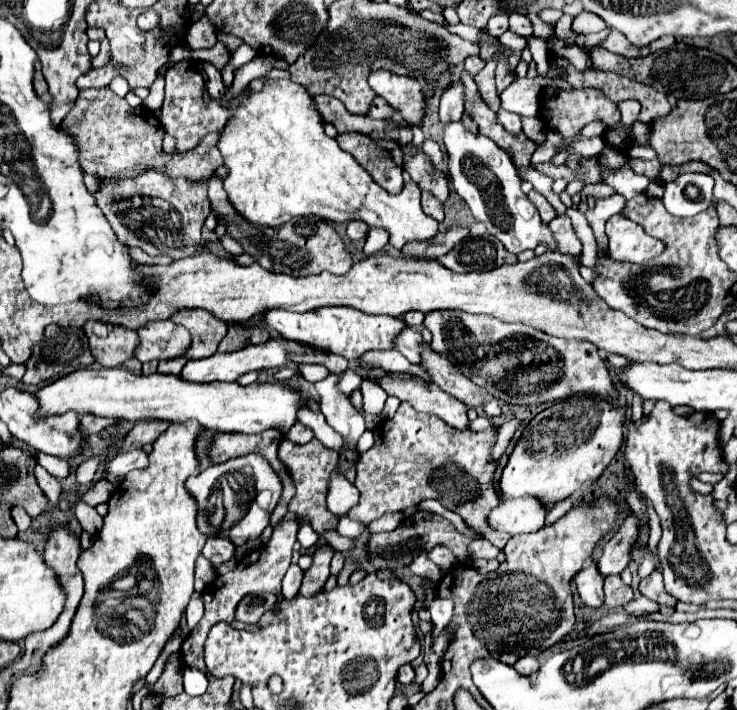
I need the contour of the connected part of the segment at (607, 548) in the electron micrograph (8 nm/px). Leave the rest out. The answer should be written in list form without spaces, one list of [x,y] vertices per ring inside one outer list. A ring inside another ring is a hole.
[[[627,511],[623,525],[619,525],[613,537],[607,543],[603,543],[601,555],[597,557],[597,567],[601,575],[607,577],[613,573],[621,573],[629,565],[633,547],[637,543],[637,535],[639,535],[637,519],[631,511]]]

